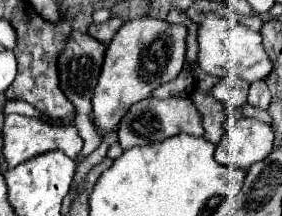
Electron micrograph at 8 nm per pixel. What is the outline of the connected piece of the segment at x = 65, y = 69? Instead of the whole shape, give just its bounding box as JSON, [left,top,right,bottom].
[59,31,105,159]

